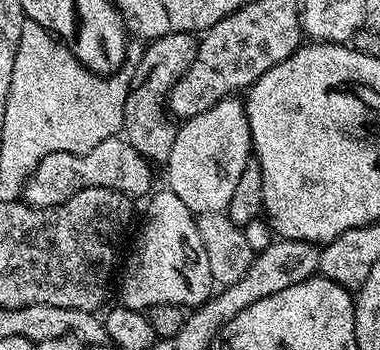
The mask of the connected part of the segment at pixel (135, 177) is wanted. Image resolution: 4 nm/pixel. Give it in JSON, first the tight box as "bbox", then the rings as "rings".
{"bbox":[21,135,153,209],"rings":[[[116,135],[105,139],[105,143],[97,143],[97,147],[93,147],[93,151],[88,153],[57,151],[53,155],[45,155],[45,159],[37,163],[37,167],[23,185],[21,197],[26,204],[38,209],[65,203],[65,199],[89,187],[105,187],[121,191],[132,199],[143,196],[146,198],[152,192],[150,191],[151,169],[153,169],[152,162],[142,157],[137,147],[130,145],[122,136]]]}

